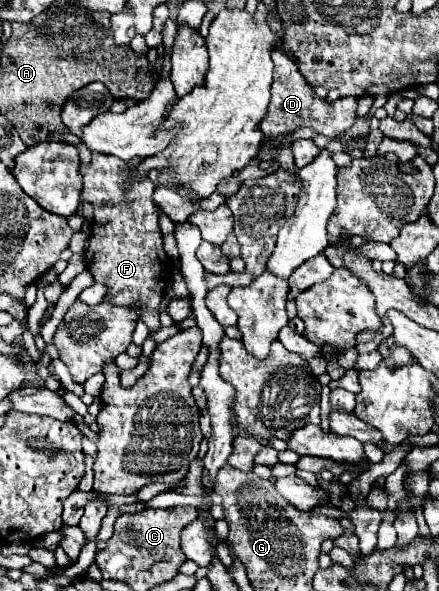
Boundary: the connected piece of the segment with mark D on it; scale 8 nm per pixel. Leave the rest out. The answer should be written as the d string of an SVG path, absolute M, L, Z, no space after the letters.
M274 49L272 61L274 61L272 99L268 105L268 113L264 115L264 119L258 125L258 129L266 137L278 137L284 133L292 133L298 127L312 127L318 135L334 139L354 125L354 121L356 121L356 99L354 97L340 97L338 101L328 103L326 99L320 99L312 93L306 79L302 79L298 65L294 61L290 61L282 51Z

